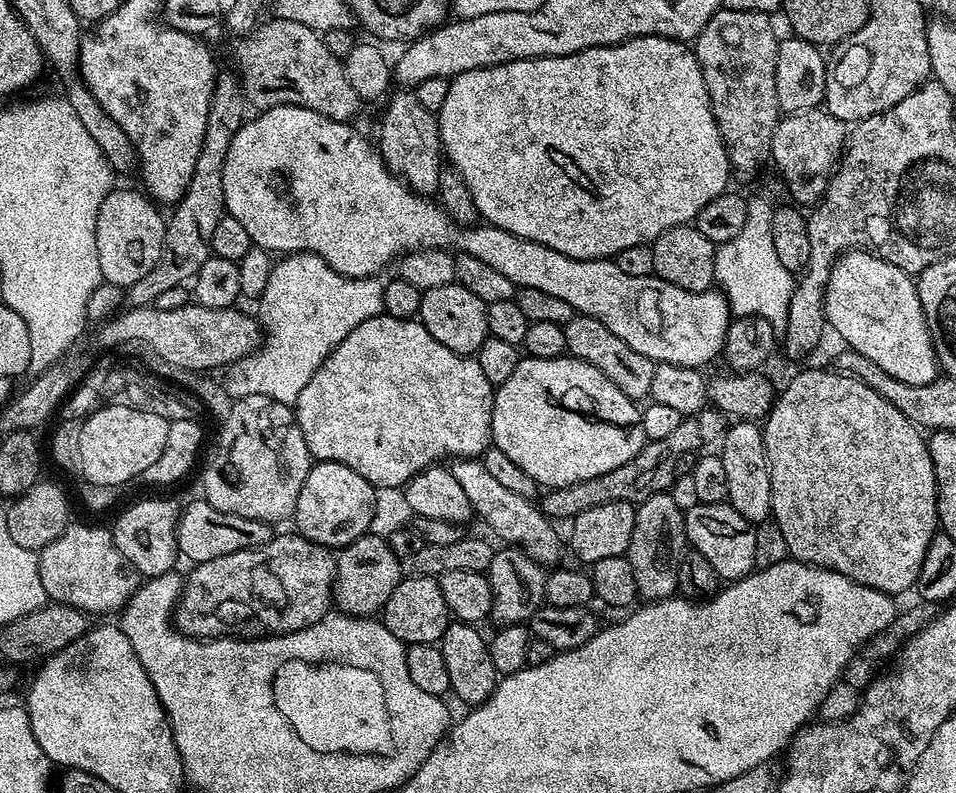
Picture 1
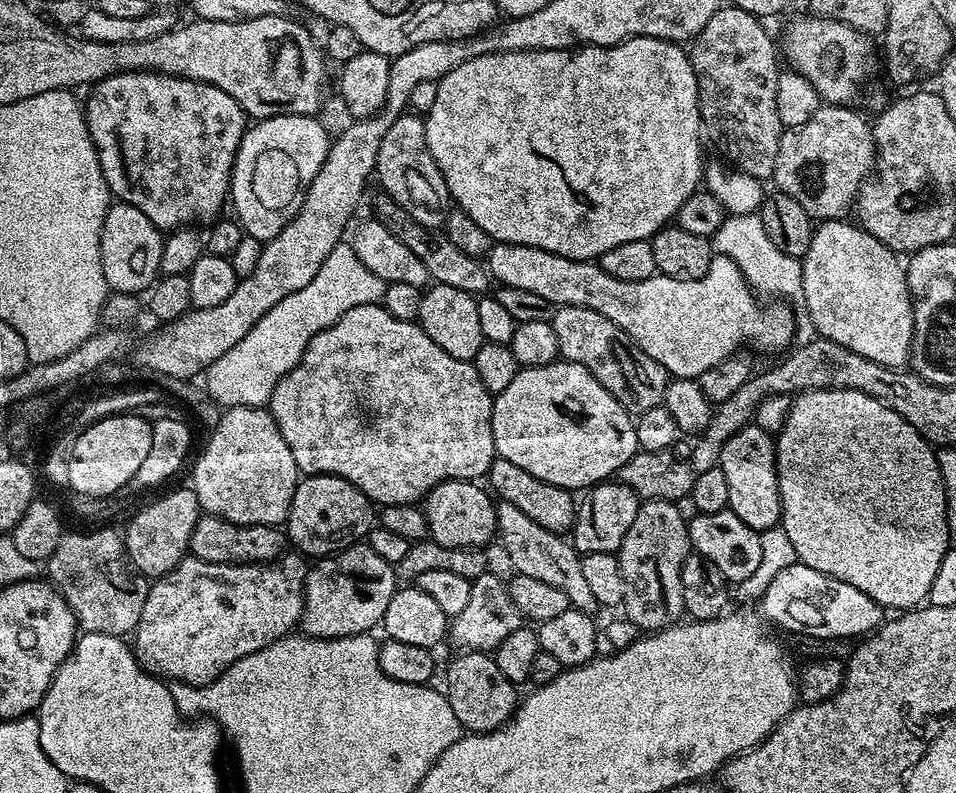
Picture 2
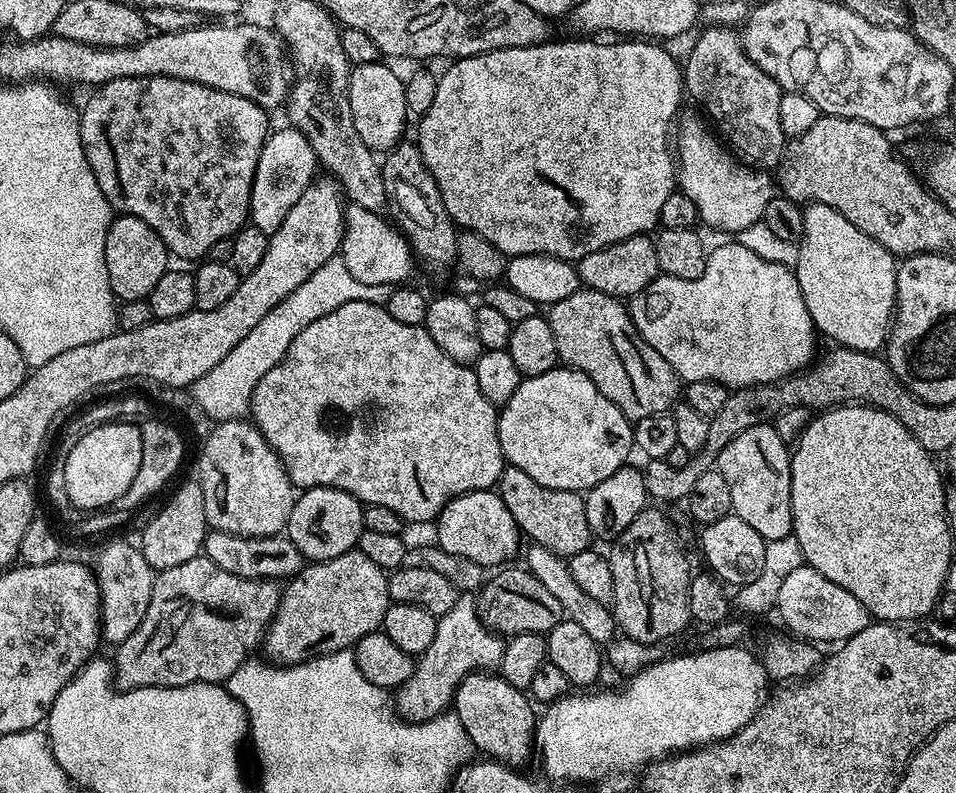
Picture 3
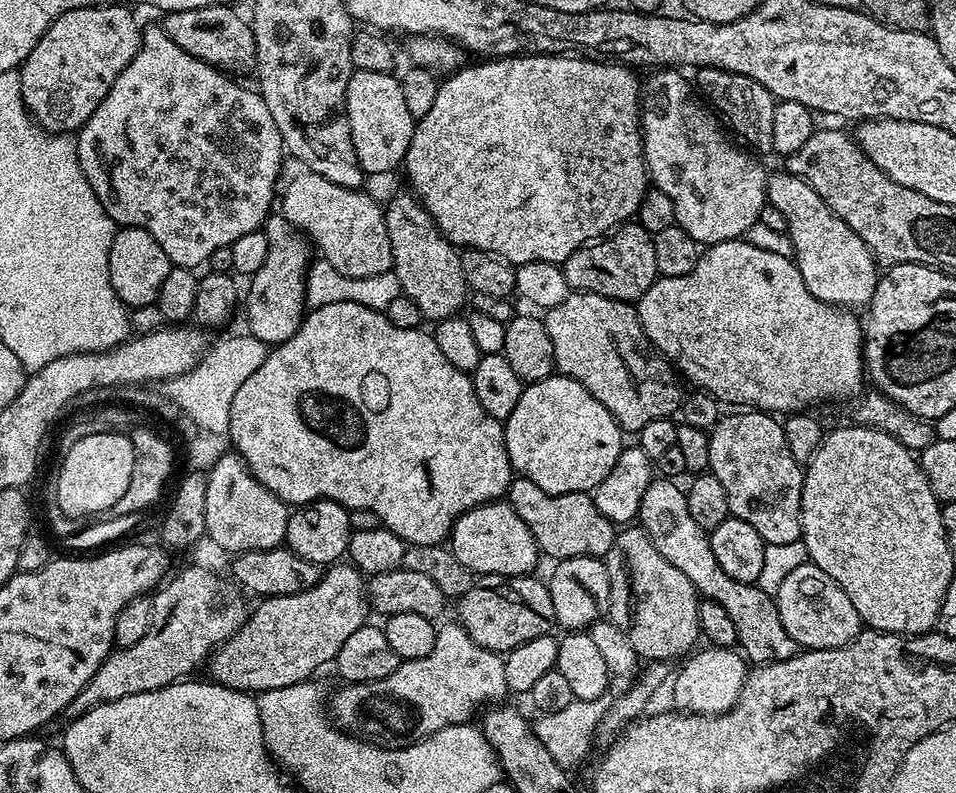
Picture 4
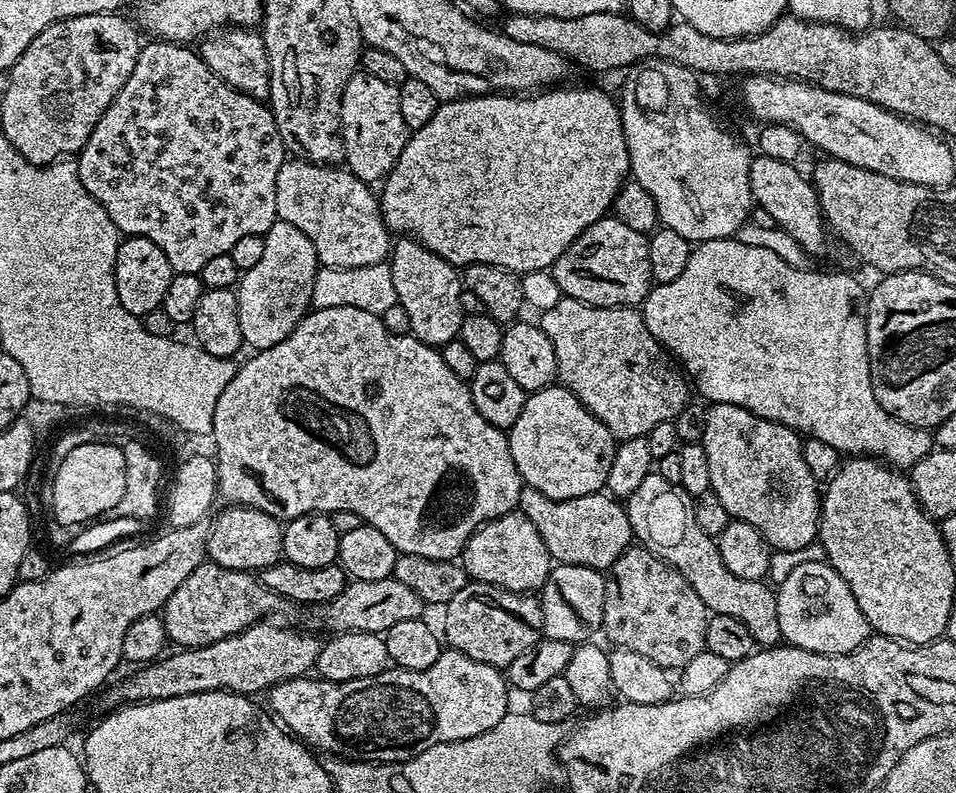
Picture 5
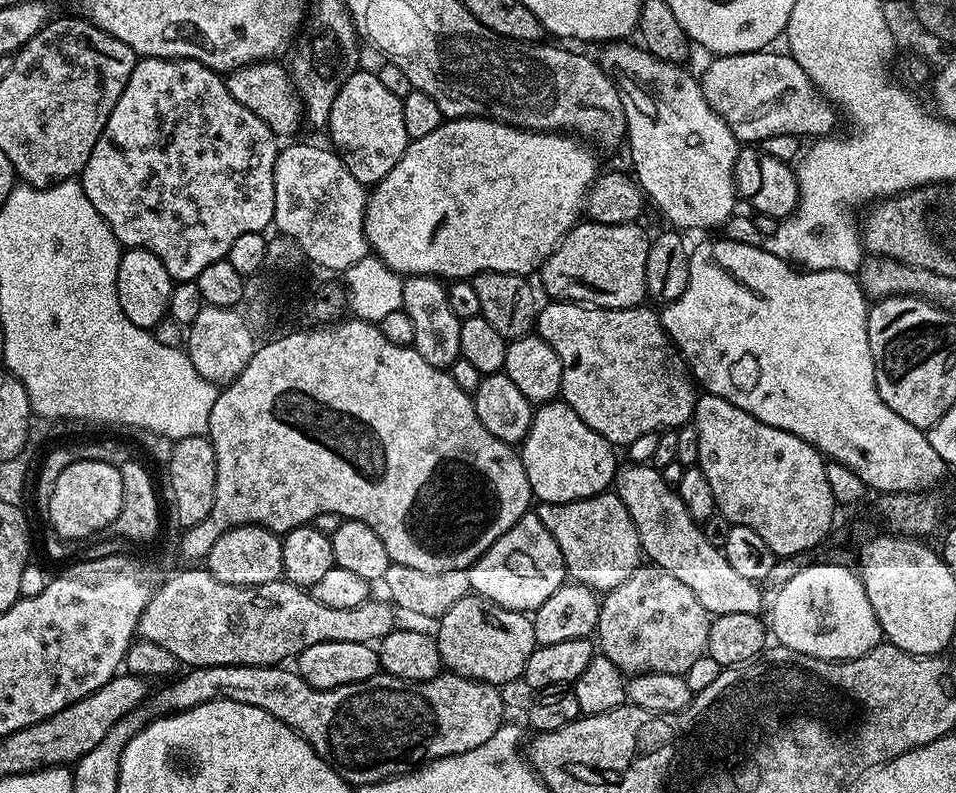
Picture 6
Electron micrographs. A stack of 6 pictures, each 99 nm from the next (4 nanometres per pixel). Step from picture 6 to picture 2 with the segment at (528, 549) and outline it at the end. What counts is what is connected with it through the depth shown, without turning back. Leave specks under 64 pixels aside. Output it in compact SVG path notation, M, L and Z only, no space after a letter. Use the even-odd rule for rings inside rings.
M447 480L429 490L422 511L428 520L428 536L435 544L447 548L483 549L488 546L484 544L491 540L493 543L496 536L496 504L489 489L480 486L470 480Z

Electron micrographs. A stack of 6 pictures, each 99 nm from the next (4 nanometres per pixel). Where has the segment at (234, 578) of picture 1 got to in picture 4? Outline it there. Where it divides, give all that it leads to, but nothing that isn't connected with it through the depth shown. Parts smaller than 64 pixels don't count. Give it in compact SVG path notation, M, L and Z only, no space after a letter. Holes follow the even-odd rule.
M184 568L177 576L169 575L155 589L152 596L150 630L146 630L146 634L141 640L134 642L134 646L116 648L104 659L94 678L90 678L90 682L86 682L86 686L74 698L74 702L70 702L70 706L66 709L67 715L75 718L86 714L91 708L118 702L118 698L130 698L130 694L153 692L191 677L195 673L192 672L195 668L203 669L208 657L244 625L250 611L249 605L244 605L245 597L241 589L225 580L215 576L208 568Z

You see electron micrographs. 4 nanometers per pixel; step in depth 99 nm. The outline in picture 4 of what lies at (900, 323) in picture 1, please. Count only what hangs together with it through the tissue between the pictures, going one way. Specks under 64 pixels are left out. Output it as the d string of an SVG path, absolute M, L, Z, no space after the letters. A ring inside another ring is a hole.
M786 170L772 172L768 177L767 203L786 217L787 236L806 290L827 304L849 310L867 309L876 289L878 261L864 242L814 194L814 190L800 176L791 176Z

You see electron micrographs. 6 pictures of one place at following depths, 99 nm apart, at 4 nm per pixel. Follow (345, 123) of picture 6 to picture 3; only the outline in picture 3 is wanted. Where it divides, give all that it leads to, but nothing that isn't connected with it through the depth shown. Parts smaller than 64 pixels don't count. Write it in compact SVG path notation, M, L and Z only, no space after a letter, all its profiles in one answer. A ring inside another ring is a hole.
M384 62L358 64L348 74L350 114L358 130L358 138L377 154L387 154L401 143L404 123L410 120L404 97L404 80Z

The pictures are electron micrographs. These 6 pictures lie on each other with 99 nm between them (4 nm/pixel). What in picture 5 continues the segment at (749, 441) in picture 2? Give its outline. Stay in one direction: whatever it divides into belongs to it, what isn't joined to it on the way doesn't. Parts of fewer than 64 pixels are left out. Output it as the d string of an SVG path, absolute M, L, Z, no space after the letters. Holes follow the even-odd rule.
M712 404L706 411L702 443L706 450L706 462L710 462L712 493L722 506L726 506L731 519L754 526L754 530L766 538L769 548L775 551L802 550L817 539L822 492L814 474L810 474L810 466L806 466L806 458L802 458L804 445L796 429L787 428L777 420L758 418L742 406Z

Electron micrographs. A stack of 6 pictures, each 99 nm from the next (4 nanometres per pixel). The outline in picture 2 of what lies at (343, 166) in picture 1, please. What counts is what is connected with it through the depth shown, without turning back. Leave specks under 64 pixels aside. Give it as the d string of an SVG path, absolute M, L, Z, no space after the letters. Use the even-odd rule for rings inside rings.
M271 116L245 131L232 171L230 204L236 207L235 219L247 235L262 242L273 240L298 214L302 203L300 176L316 176L330 147L330 135L318 121L316 116ZM493 243L492 249L489 250L486 257L486 267L493 281L499 282L503 286L518 286L518 290L531 290L533 294L538 294L542 298L546 298L546 302L557 306L582 306L586 305L590 310L598 310L598 314L606 314L606 318L610 318L618 326L622 326L622 330L626 330L626 334L630 334L632 341L641 348L646 354L650 354L650 358L654 358L654 362L658 362L664 369L676 378L699 378L706 370L710 370L710 366L718 366L718 362L722 362L728 356L735 356L741 351L743 344L749 344L752 348L757 348L760 352L776 352L779 348L787 349L793 343L796 335L796 317L793 309L784 302L772 302L769 308L763 308L762 305L756 304L758 300L757 293L753 291L751 285L748 284L747 278L744 277L742 270L728 257L713 255L710 262L710 270L702 278L697 280L679 280L678 278L670 278L669 276L654 275L646 278L642 282L626 282L622 278L614 278L610 274L606 274L606 270L602 270L599 263L589 262L587 260L571 260L565 256L556 256L552 252L546 250L538 250L530 246L522 246L521 244L502 244Z

